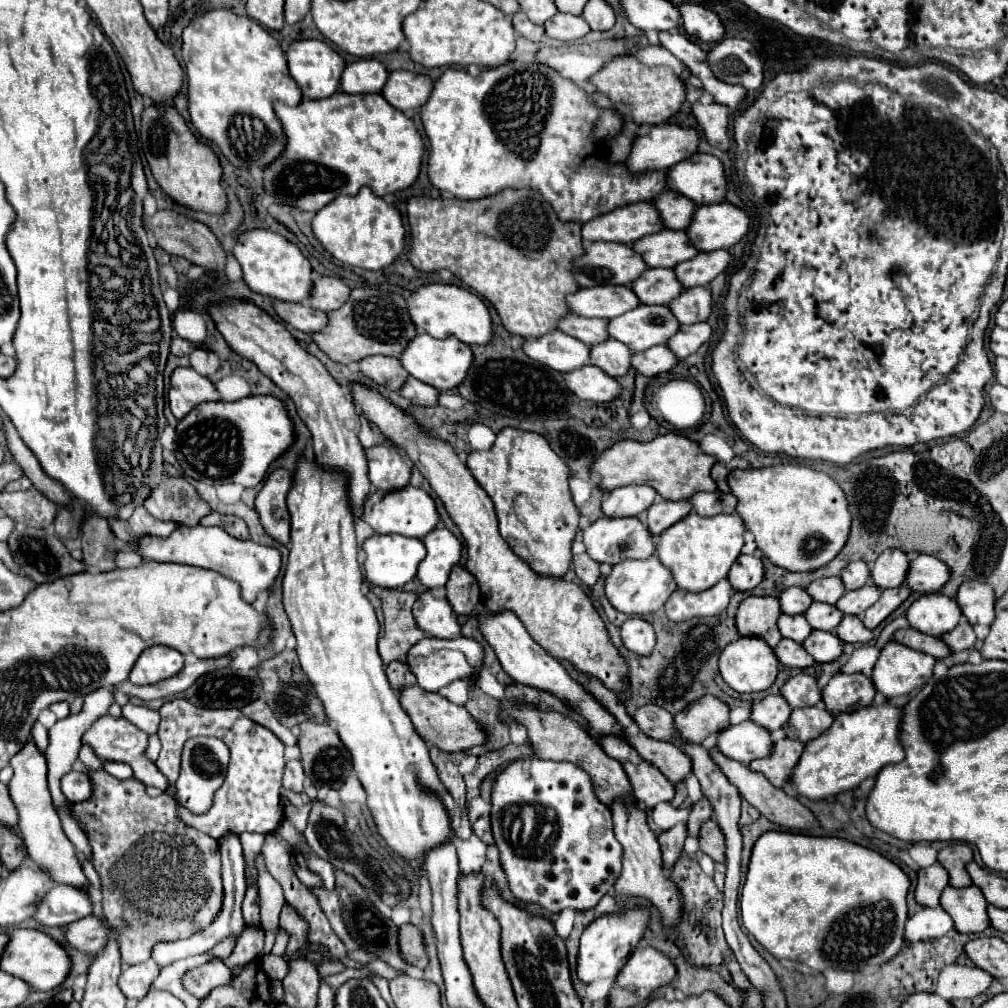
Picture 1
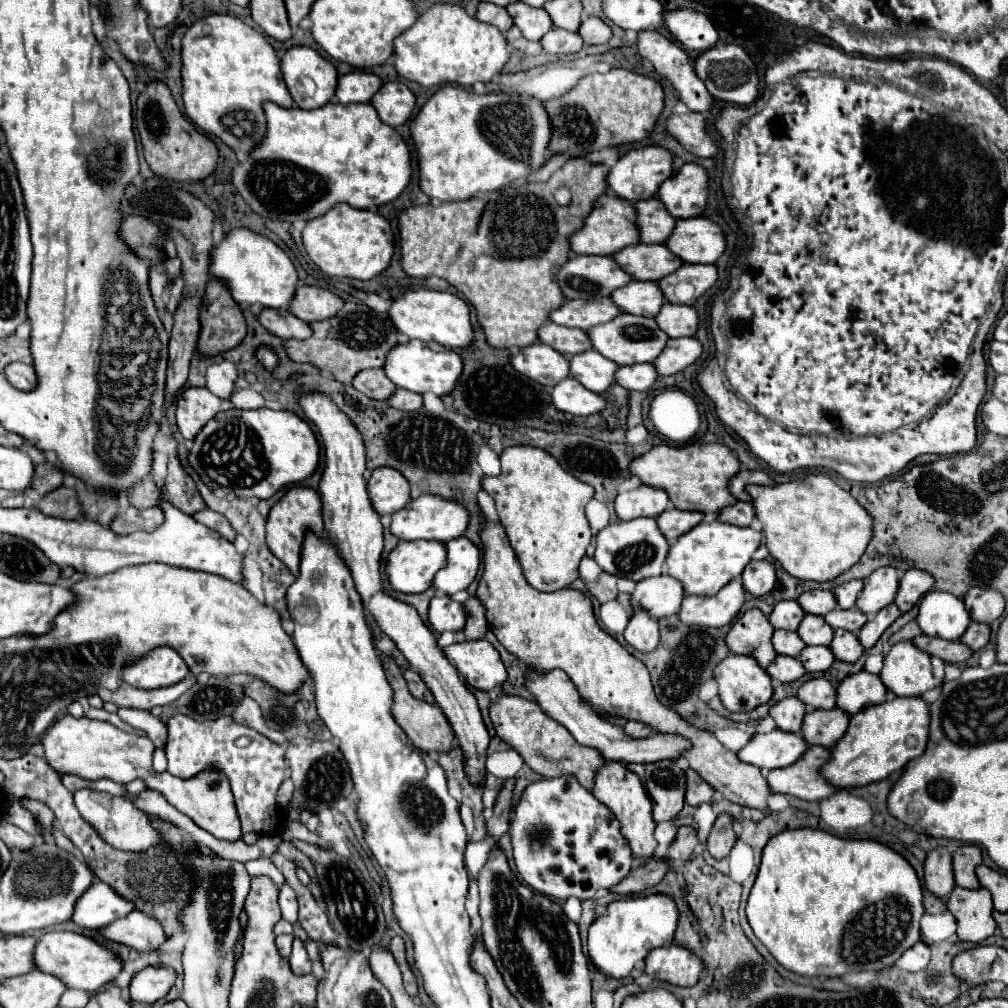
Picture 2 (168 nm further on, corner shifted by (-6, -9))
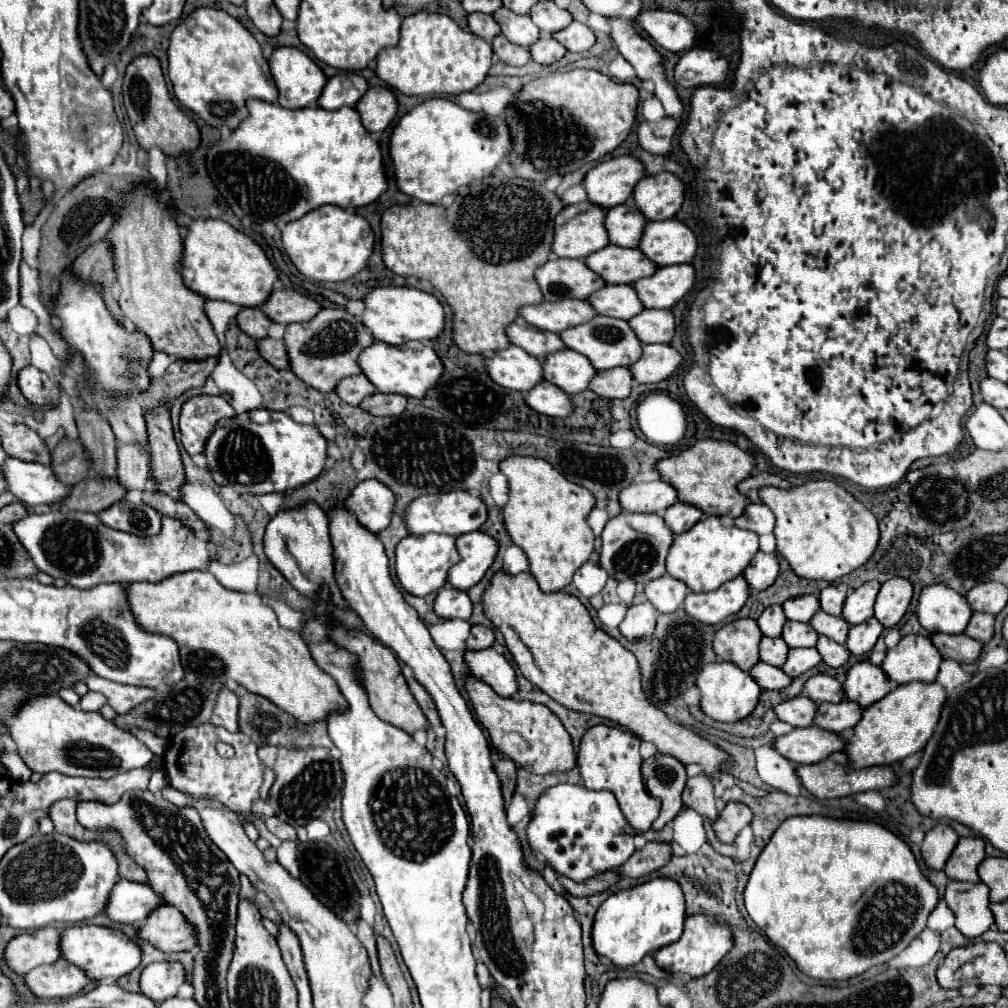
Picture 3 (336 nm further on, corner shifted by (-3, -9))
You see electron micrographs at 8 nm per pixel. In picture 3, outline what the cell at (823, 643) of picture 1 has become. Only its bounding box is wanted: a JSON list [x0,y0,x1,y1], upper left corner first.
[783,647,821,677]

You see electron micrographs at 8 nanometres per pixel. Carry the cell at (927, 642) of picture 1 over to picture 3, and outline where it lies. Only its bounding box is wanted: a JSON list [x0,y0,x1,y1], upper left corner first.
[931,633,983,663]

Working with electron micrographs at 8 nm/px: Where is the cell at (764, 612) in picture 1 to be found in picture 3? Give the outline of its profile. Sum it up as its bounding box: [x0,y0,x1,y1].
[713,619,763,671]

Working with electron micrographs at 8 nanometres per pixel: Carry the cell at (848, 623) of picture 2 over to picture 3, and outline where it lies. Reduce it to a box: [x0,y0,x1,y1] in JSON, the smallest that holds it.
[811,611,851,645]

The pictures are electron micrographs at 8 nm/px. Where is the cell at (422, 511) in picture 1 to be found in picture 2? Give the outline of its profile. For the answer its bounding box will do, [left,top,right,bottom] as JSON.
[390,495,470,541]

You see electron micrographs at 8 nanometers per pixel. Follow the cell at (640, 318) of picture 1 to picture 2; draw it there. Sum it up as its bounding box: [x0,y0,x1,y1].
[586,313,668,365]

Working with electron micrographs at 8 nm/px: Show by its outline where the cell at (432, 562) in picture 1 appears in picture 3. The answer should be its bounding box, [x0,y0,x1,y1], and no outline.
[447,531,497,591]

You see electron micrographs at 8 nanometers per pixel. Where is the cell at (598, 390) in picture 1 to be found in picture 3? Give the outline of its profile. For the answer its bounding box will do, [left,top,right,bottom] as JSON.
[525,381,575,417]

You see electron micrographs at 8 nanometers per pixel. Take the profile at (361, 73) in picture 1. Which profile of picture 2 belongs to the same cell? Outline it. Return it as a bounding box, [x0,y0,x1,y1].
[336,73,382,105]

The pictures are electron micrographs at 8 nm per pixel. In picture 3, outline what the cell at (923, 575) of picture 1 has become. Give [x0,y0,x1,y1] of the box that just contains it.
[875,577,913,627]

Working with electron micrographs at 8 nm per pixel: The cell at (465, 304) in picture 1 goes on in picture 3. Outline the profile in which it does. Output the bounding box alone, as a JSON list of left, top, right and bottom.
[361,287,445,345]

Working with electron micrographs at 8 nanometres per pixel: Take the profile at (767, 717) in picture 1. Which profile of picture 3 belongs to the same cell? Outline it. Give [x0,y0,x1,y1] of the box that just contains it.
[775,695,817,727]

